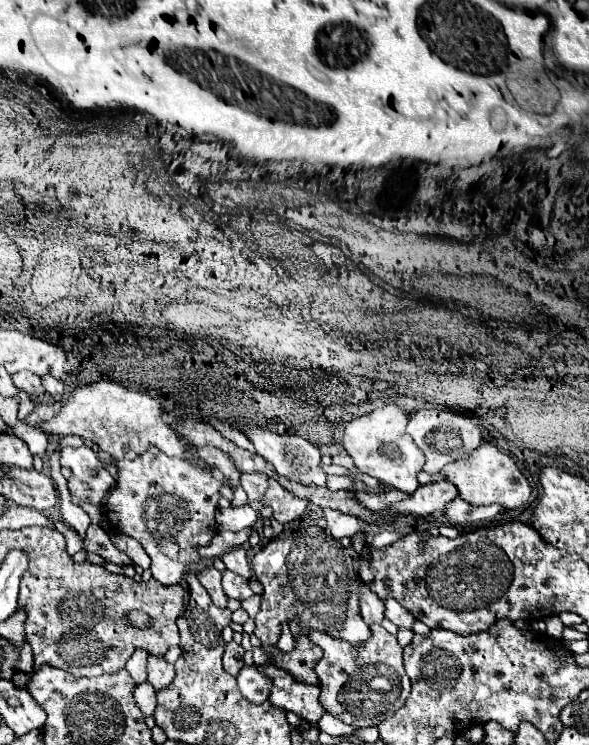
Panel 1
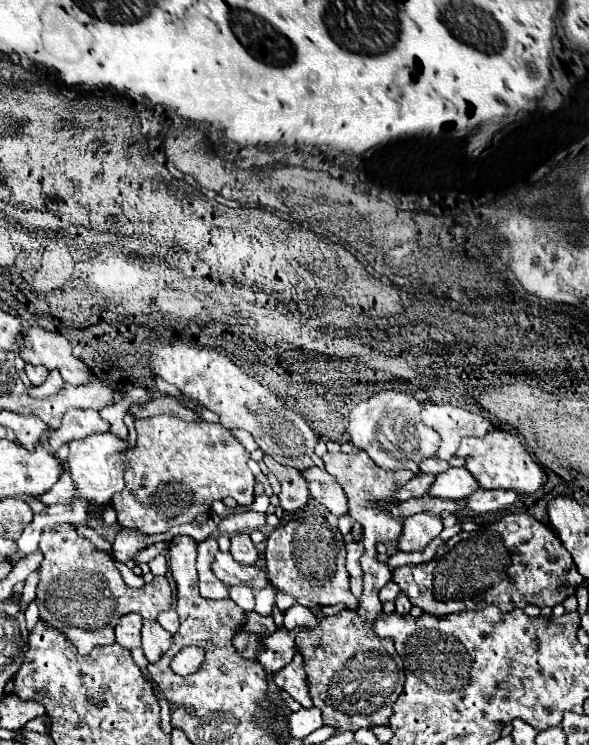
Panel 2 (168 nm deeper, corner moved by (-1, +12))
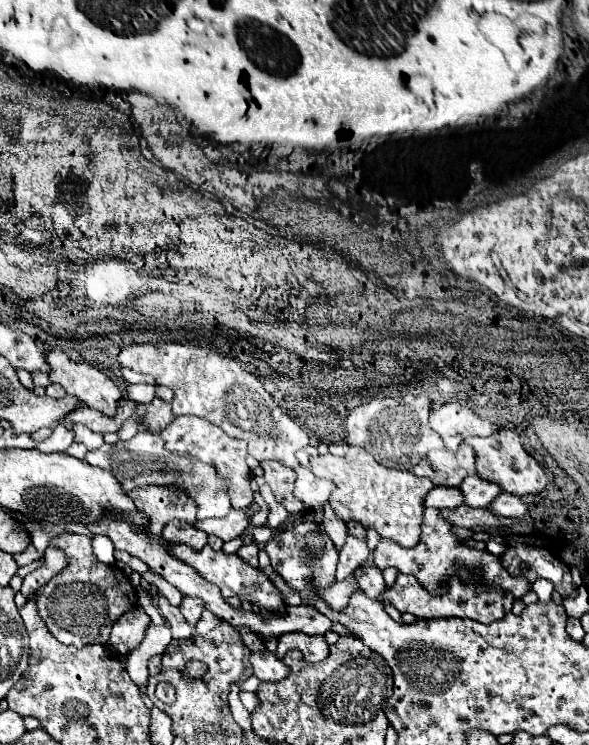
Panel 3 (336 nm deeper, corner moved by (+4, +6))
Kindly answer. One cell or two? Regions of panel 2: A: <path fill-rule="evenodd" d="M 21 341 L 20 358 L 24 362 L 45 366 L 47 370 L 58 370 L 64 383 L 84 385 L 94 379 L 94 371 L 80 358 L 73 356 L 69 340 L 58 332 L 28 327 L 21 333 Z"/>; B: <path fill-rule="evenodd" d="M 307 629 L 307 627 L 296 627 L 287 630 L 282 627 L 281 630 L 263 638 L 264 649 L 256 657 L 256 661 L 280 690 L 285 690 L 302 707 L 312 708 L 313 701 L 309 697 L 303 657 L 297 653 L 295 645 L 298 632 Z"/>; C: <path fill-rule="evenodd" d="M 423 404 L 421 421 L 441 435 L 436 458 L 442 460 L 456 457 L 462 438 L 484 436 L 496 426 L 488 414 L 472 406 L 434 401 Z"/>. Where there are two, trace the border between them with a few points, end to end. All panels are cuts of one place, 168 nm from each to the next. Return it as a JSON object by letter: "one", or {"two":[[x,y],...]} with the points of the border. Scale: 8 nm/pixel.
{"A":"one","B":{"two":[[296,652],[288,663],[270,675]]},"C":"one"}

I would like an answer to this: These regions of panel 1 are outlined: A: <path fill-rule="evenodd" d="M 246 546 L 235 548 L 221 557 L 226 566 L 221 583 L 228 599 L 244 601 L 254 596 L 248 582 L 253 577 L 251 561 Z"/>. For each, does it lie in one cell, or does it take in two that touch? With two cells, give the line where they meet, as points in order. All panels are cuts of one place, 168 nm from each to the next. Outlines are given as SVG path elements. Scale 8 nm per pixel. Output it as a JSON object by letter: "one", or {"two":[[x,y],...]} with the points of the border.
{"A":{"two":[[227,569],[238,574],[248,580]]}}

